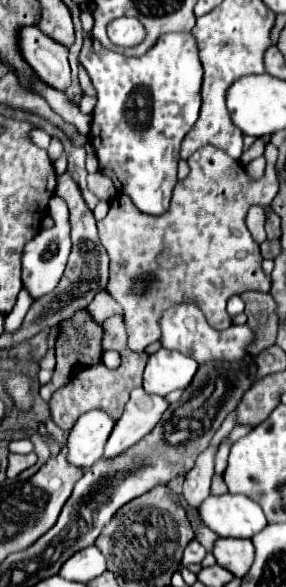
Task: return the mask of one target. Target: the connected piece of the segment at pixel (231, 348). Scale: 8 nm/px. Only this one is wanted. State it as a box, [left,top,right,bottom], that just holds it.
[161,305,253,365]

